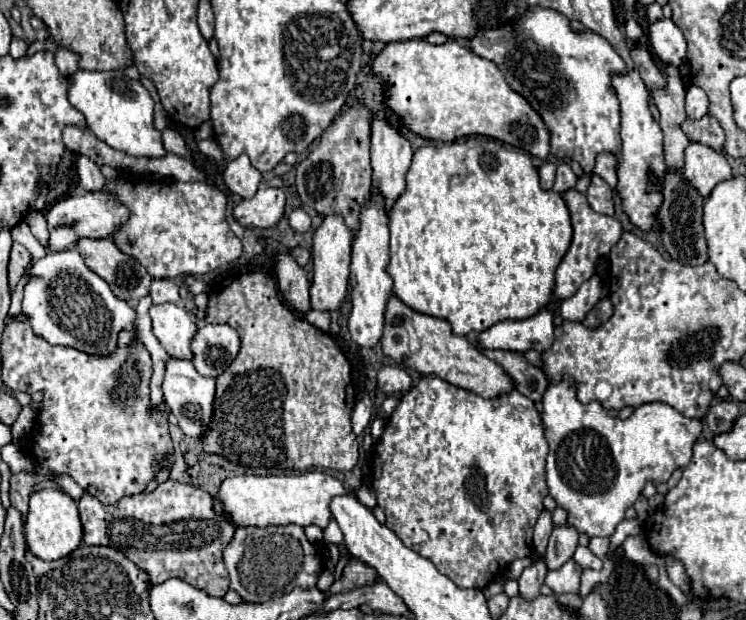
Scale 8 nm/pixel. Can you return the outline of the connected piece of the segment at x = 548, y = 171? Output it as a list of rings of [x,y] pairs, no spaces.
[[[544,162],[540,168],[538,168],[538,174],[540,174],[540,186],[542,188],[552,188],[552,174],[556,174],[556,164],[552,162]]]

